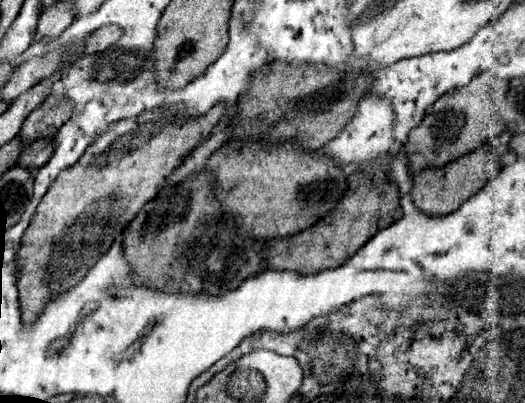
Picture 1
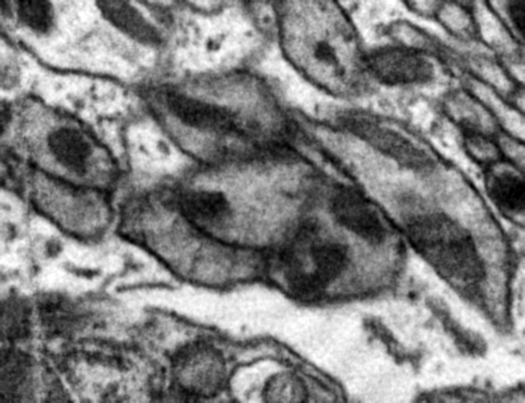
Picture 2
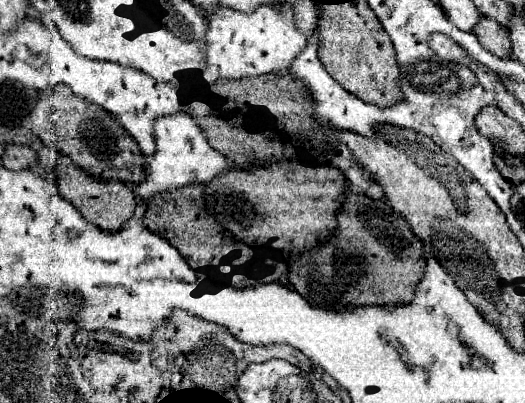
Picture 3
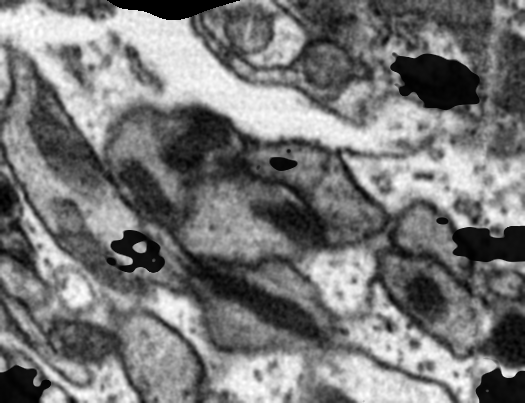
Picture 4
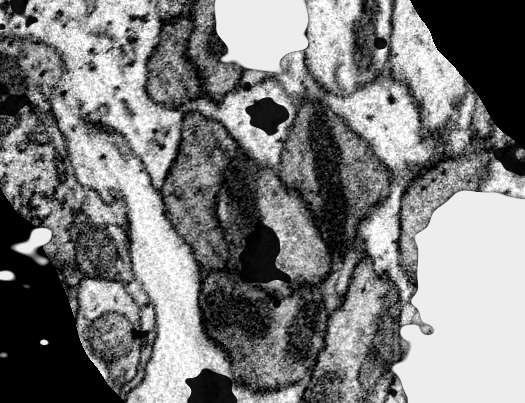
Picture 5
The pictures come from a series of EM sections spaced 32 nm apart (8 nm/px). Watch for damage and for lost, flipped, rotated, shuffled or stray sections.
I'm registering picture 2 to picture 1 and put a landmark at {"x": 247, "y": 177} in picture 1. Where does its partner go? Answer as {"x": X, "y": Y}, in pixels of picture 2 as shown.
{"x": 271, "y": 184}

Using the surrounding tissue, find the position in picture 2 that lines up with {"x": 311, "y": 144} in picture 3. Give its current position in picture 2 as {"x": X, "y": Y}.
{"x": 285, "y": 142}

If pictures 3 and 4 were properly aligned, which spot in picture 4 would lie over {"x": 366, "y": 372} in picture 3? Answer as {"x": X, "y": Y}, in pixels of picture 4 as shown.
{"x": 175, "y": 52}

